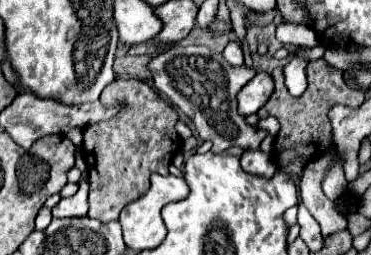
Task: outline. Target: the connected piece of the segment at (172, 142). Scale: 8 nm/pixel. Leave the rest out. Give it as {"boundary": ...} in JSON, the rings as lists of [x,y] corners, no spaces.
{"boundary":[[[117,79],[105,87],[101,95],[103,103],[125,101],[125,109],[103,123],[93,123],[85,129],[83,155],[89,163],[89,217],[101,223],[119,219],[121,209],[147,193],[149,177],[153,173],[167,175],[171,159],[181,149],[181,137],[175,131],[177,111],[161,101],[159,95],[143,81]]]}

